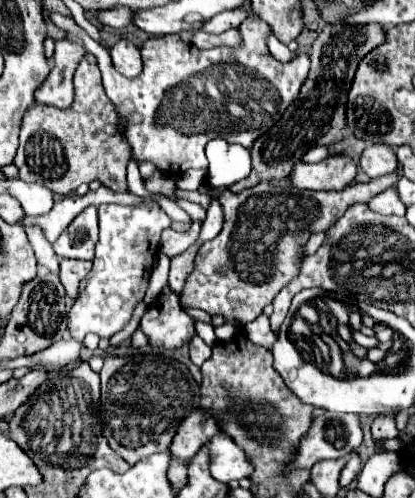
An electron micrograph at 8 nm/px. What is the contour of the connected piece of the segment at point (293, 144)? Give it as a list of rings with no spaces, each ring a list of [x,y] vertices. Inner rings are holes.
[[[333,23],[325,25],[315,43],[309,47],[307,55],[311,61],[311,69],[307,75],[307,81],[303,83],[303,89],[299,97],[293,101],[293,105],[283,113],[283,117],[273,125],[273,129],[265,135],[261,135],[253,145],[253,169],[251,175],[235,185],[229,187],[229,191],[239,193],[247,187],[253,187],[261,181],[273,181],[273,179],[285,179],[291,175],[291,169],[301,157],[311,149],[319,145],[331,145],[343,139],[343,127],[345,127],[345,107],[347,107],[347,93],[351,89],[355,71],[359,61],[371,53],[371,49],[379,47],[385,39],[385,29],[381,25],[369,23],[369,25],[345,25],[345,23]]]

